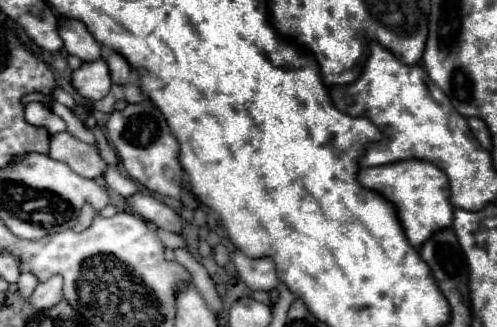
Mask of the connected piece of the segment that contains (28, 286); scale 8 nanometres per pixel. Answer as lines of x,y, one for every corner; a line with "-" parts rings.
23,272
23,274
19,276
19,282
17,282
17,286
19,286
19,294
21,294
23,298
29,298
37,284
39,284
39,280
37,280
35,274
31,274
31,272

